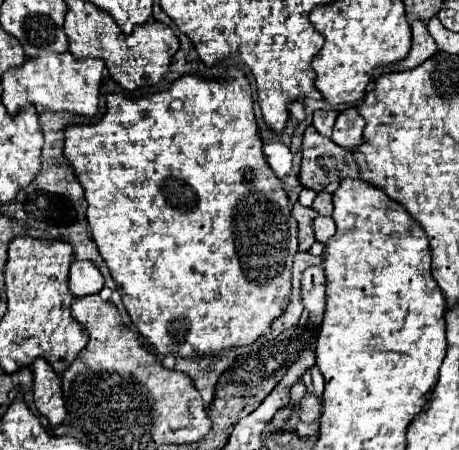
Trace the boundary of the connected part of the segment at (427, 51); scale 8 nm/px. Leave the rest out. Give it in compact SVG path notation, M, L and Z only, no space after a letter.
M413 21L411 23L411 33L413 33L411 49L419 51L419 63L423 63L423 61L427 61L427 59L431 59L433 55L439 53L437 43L433 41L433 37L427 31L427 23L421 25L421 21Z

